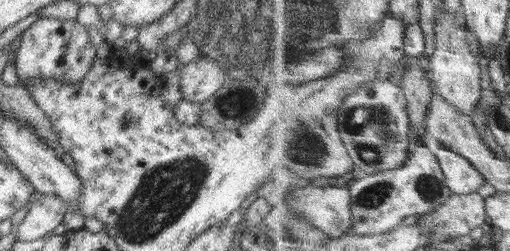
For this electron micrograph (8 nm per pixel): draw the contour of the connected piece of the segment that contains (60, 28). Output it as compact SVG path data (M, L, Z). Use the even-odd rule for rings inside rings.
M39 19L21 35L20 47L16 51L16 67L19 79L28 81L46 81L54 79L60 83L80 83L88 75L94 60L97 59L97 47L90 40L83 26L65 24L58 19Z

